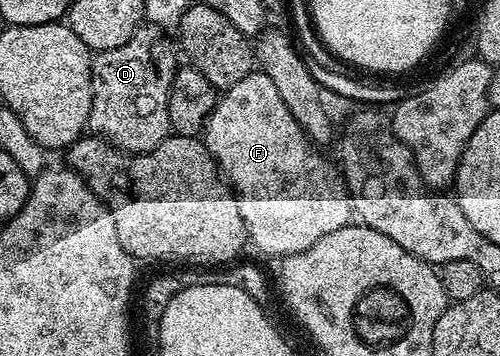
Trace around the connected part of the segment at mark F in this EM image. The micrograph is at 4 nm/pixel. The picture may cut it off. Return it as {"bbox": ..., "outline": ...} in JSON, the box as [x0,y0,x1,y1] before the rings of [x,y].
{"bbox":[204,70,352,258],"outline":[[[260,70],[248,73],[236,82],[236,86],[219,95],[218,103],[206,122],[204,143],[238,197],[249,243],[255,244],[260,251],[285,258],[300,250],[308,250],[308,246],[320,242],[324,234],[332,234],[332,230],[340,230],[351,223],[352,201],[339,169],[322,160],[320,153],[310,152],[311,141],[302,133],[296,118],[292,118],[292,110],[284,106],[284,98],[280,98],[276,86],[272,86],[272,78]]]}

